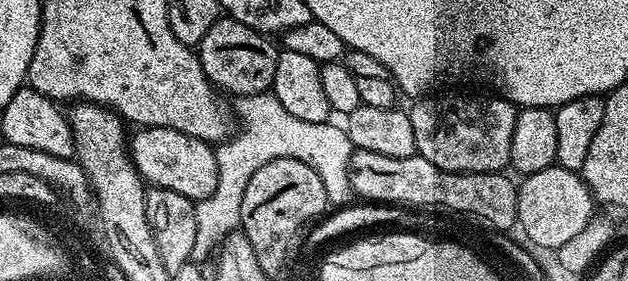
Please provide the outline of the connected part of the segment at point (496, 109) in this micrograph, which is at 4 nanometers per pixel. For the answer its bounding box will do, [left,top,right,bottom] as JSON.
[408,95,518,173]

